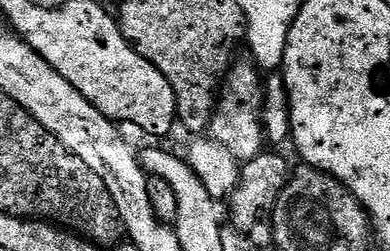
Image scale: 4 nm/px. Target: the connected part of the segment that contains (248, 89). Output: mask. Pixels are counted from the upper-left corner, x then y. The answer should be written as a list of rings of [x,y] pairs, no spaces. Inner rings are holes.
[[[236,61],[227,71],[221,82],[221,93],[215,103],[215,114],[211,117],[209,137],[212,142],[221,144],[238,162],[252,162],[265,150],[263,133],[263,99],[265,82],[254,61]]]

